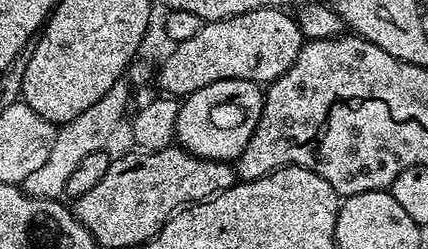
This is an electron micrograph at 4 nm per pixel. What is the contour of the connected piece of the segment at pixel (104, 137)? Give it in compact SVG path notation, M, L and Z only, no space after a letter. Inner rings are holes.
M119 79L104 97L98 99L96 103L92 103L91 107L82 111L76 118L59 126L54 135L52 148L48 151L48 157L44 159L43 166L32 171L20 183L22 192L34 198L48 198L50 200L61 198L66 192L69 176L72 175L73 170L84 159L84 156L108 145L107 141L122 117L122 111L129 95L130 89L125 84L125 80Z

